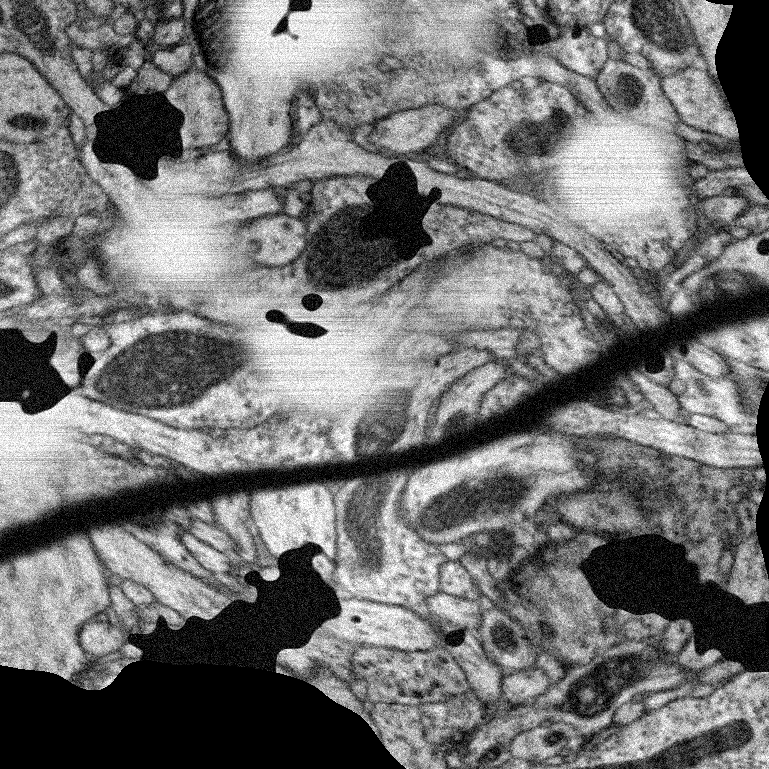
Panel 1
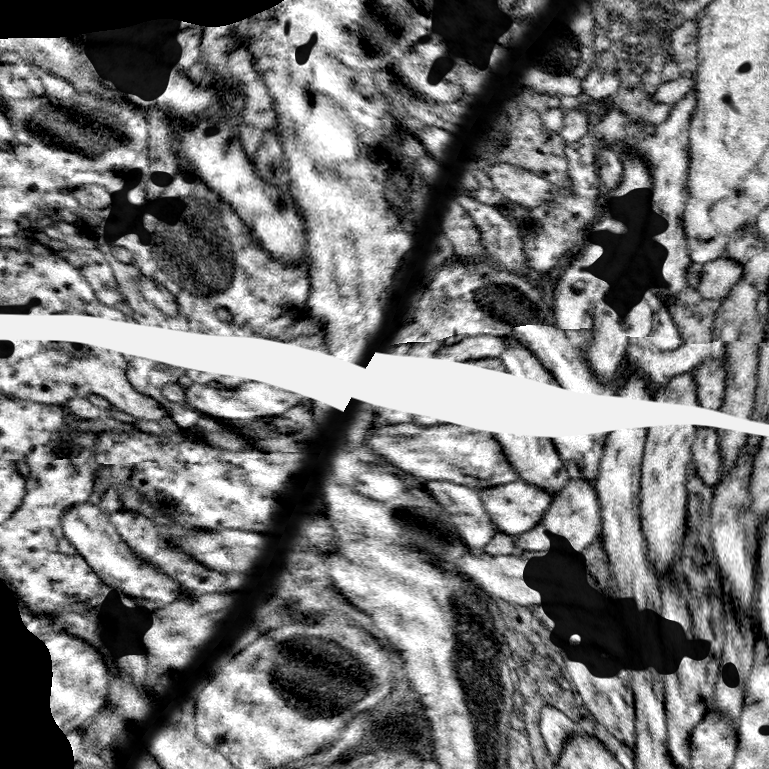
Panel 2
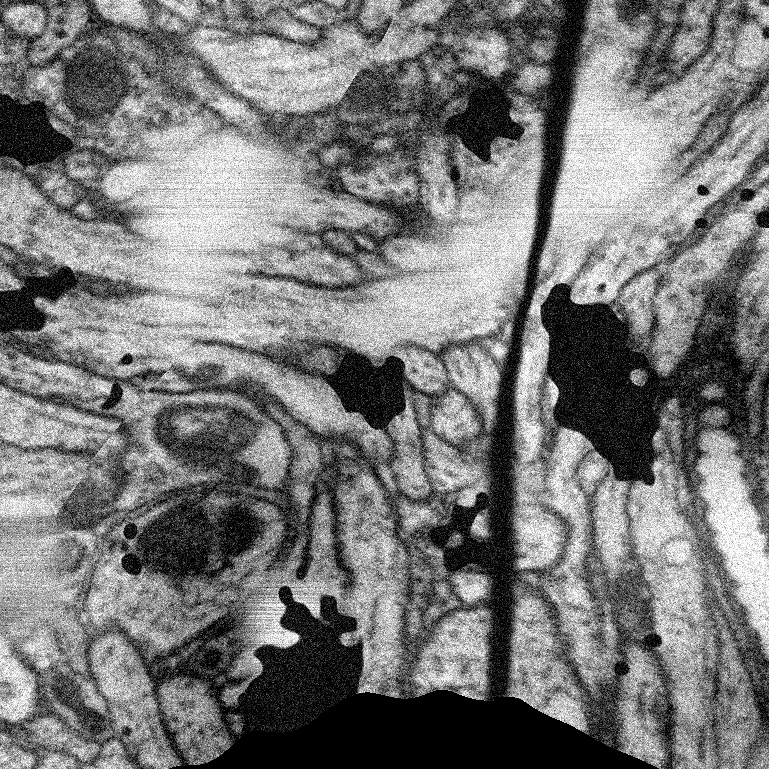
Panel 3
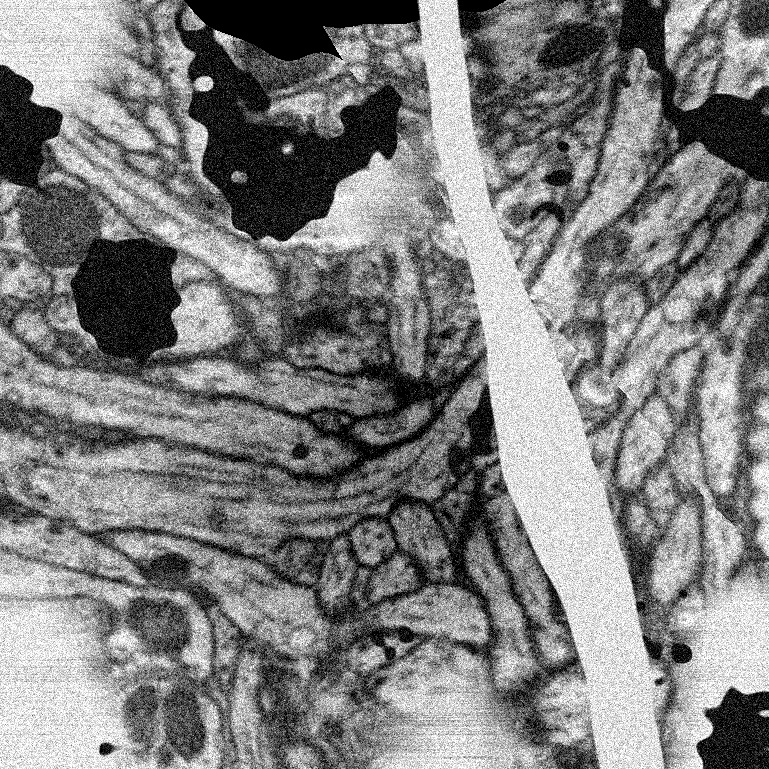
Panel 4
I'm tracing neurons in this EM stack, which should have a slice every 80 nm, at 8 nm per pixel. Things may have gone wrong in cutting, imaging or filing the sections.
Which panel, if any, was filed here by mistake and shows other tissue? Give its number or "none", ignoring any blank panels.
1

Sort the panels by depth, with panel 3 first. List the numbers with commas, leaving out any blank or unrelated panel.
3, 4, 2

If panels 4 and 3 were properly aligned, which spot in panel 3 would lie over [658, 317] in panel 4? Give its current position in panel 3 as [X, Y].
[622, 233]

